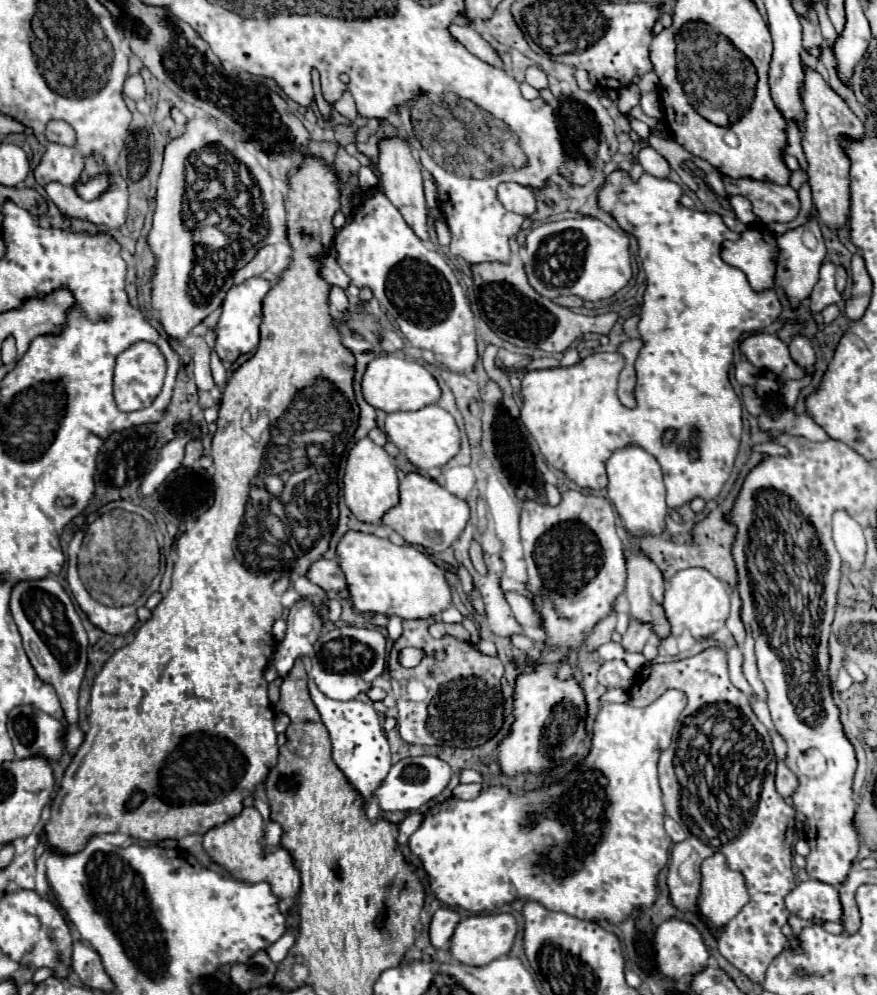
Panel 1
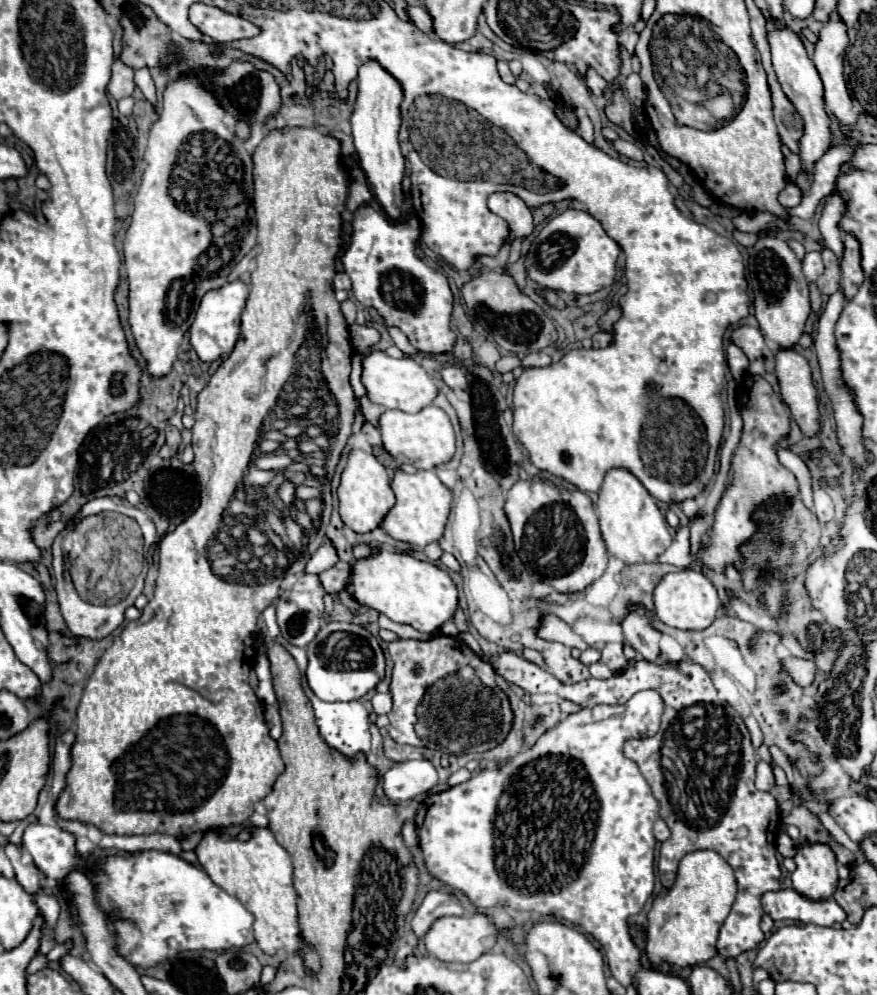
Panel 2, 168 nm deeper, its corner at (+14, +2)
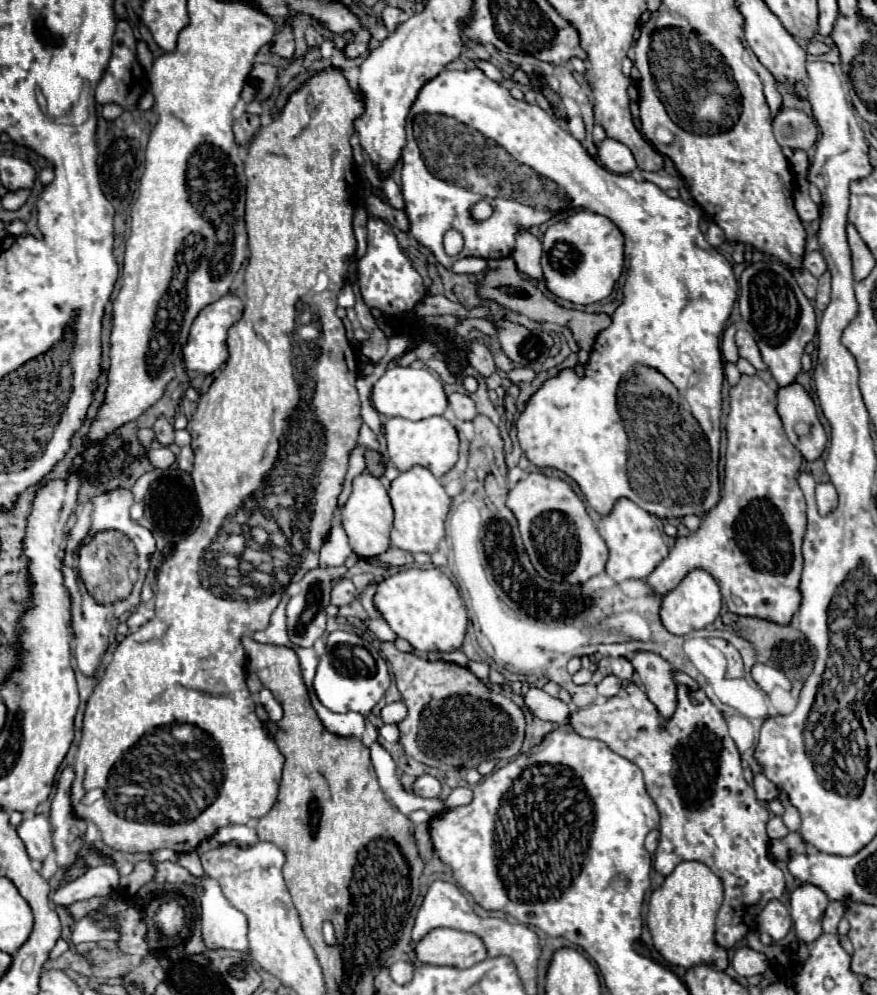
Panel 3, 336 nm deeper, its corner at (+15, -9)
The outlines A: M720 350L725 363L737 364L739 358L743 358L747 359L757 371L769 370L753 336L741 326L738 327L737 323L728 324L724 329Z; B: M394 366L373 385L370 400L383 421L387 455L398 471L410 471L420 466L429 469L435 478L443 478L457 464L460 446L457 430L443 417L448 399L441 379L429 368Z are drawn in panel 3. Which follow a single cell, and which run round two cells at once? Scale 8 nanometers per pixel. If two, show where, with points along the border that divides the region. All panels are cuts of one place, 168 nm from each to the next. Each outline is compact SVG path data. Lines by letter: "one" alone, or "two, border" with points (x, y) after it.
A: two, border (738, 327), (734, 334), (734, 340), (740, 357)
B: two, border (442, 416), (433, 415), (419, 420), (409, 420), (401, 416), (385, 419)

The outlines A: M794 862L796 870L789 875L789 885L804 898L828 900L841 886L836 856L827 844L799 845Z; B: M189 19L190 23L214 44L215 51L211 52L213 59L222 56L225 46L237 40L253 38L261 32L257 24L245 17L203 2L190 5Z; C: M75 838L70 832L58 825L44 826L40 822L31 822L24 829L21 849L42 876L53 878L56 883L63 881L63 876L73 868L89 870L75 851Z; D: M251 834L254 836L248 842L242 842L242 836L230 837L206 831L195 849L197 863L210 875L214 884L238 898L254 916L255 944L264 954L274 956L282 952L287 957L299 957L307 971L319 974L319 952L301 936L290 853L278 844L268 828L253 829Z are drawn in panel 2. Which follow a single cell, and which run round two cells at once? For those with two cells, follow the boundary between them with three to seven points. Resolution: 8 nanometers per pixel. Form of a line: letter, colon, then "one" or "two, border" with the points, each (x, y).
A: one
B: one
C: one
D: one

